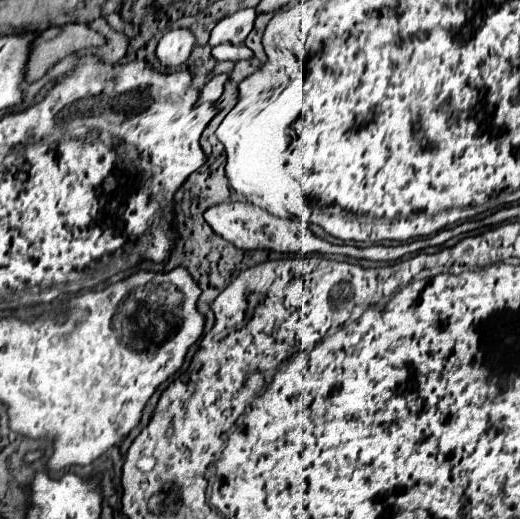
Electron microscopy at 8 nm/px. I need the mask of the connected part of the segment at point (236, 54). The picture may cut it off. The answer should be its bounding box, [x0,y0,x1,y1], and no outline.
[212,44,252,62]

